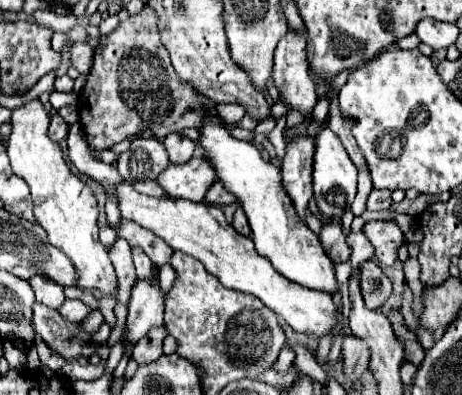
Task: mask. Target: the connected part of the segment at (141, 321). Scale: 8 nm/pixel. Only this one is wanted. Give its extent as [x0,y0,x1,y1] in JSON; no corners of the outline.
[128,267,164,343]

